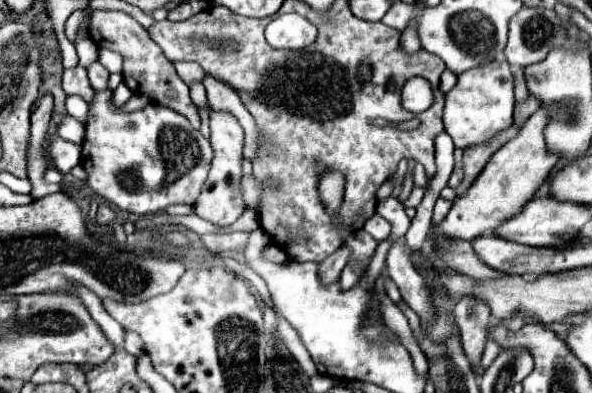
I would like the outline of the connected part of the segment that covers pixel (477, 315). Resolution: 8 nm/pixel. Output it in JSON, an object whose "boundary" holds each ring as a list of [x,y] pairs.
{"boundary":[[[463,297],[453,307],[453,317],[461,331],[461,343],[463,343],[465,355],[471,359],[471,363],[479,365],[479,359],[485,347],[487,325],[491,321],[489,307],[473,297]]]}

